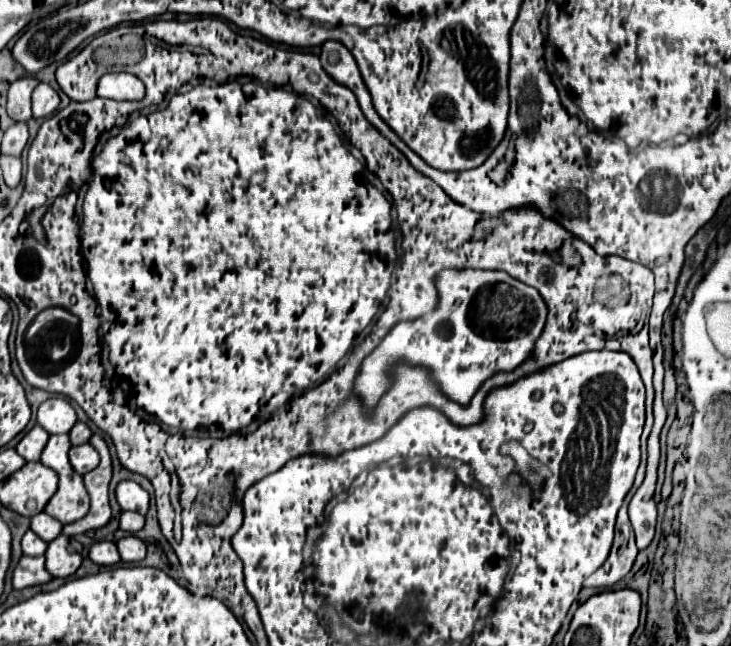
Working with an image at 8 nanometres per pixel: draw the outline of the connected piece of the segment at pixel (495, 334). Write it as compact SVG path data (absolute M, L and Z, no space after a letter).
M445 269L437 275L437 307L413 321L401 321L397 323L379 343L379 347L365 357L361 363L361 369L355 377L353 395L361 401L363 413L367 417L373 415L373 409L377 407L379 399L389 391L389 387L395 383L393 371L399 365L411 365L411 367L425 367L431 375L431 381L435 381L437 389L451 401L459 405L469 405L473 395L479 391L479 387L493 377L499 371L515 371L521 363L533 355L533 343L537 341L537 335L541 335L547 319L547 305L541 299L539 291L513 279L505 271L483 271L483 269Z

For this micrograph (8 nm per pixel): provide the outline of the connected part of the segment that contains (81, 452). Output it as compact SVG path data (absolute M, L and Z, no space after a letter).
M87 443L87 445L77 445L77 447L71 447L69 451L69 459L71 459L71 465L77 473L85 475L89 471L93 471L99 463L99 455L97 451Z

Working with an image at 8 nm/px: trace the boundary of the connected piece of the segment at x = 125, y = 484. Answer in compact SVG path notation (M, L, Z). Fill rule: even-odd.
M121 481L117 485L117 501L123 511L137 511L141 515L149 511L149 493L135 481Z

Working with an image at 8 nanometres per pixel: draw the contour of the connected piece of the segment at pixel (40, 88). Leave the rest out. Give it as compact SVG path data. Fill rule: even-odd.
M39 83L33 91L33 117L47 117L51 113L55 113L59 107L59 95L57 91L47 85L47 83Z

